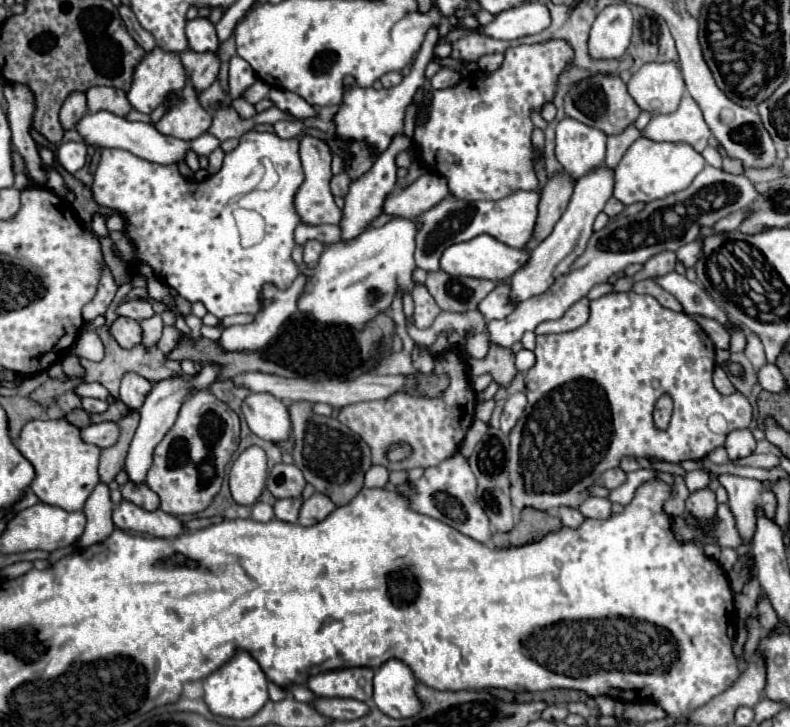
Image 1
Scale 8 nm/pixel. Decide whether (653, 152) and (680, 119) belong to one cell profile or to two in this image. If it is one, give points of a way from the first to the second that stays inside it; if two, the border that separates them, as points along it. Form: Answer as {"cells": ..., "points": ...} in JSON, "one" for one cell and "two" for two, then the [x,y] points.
{"cells":"two","points":[[641,136],[650,138],[658,143],[687,143],[693,146],[698,153],[702,154]]}

